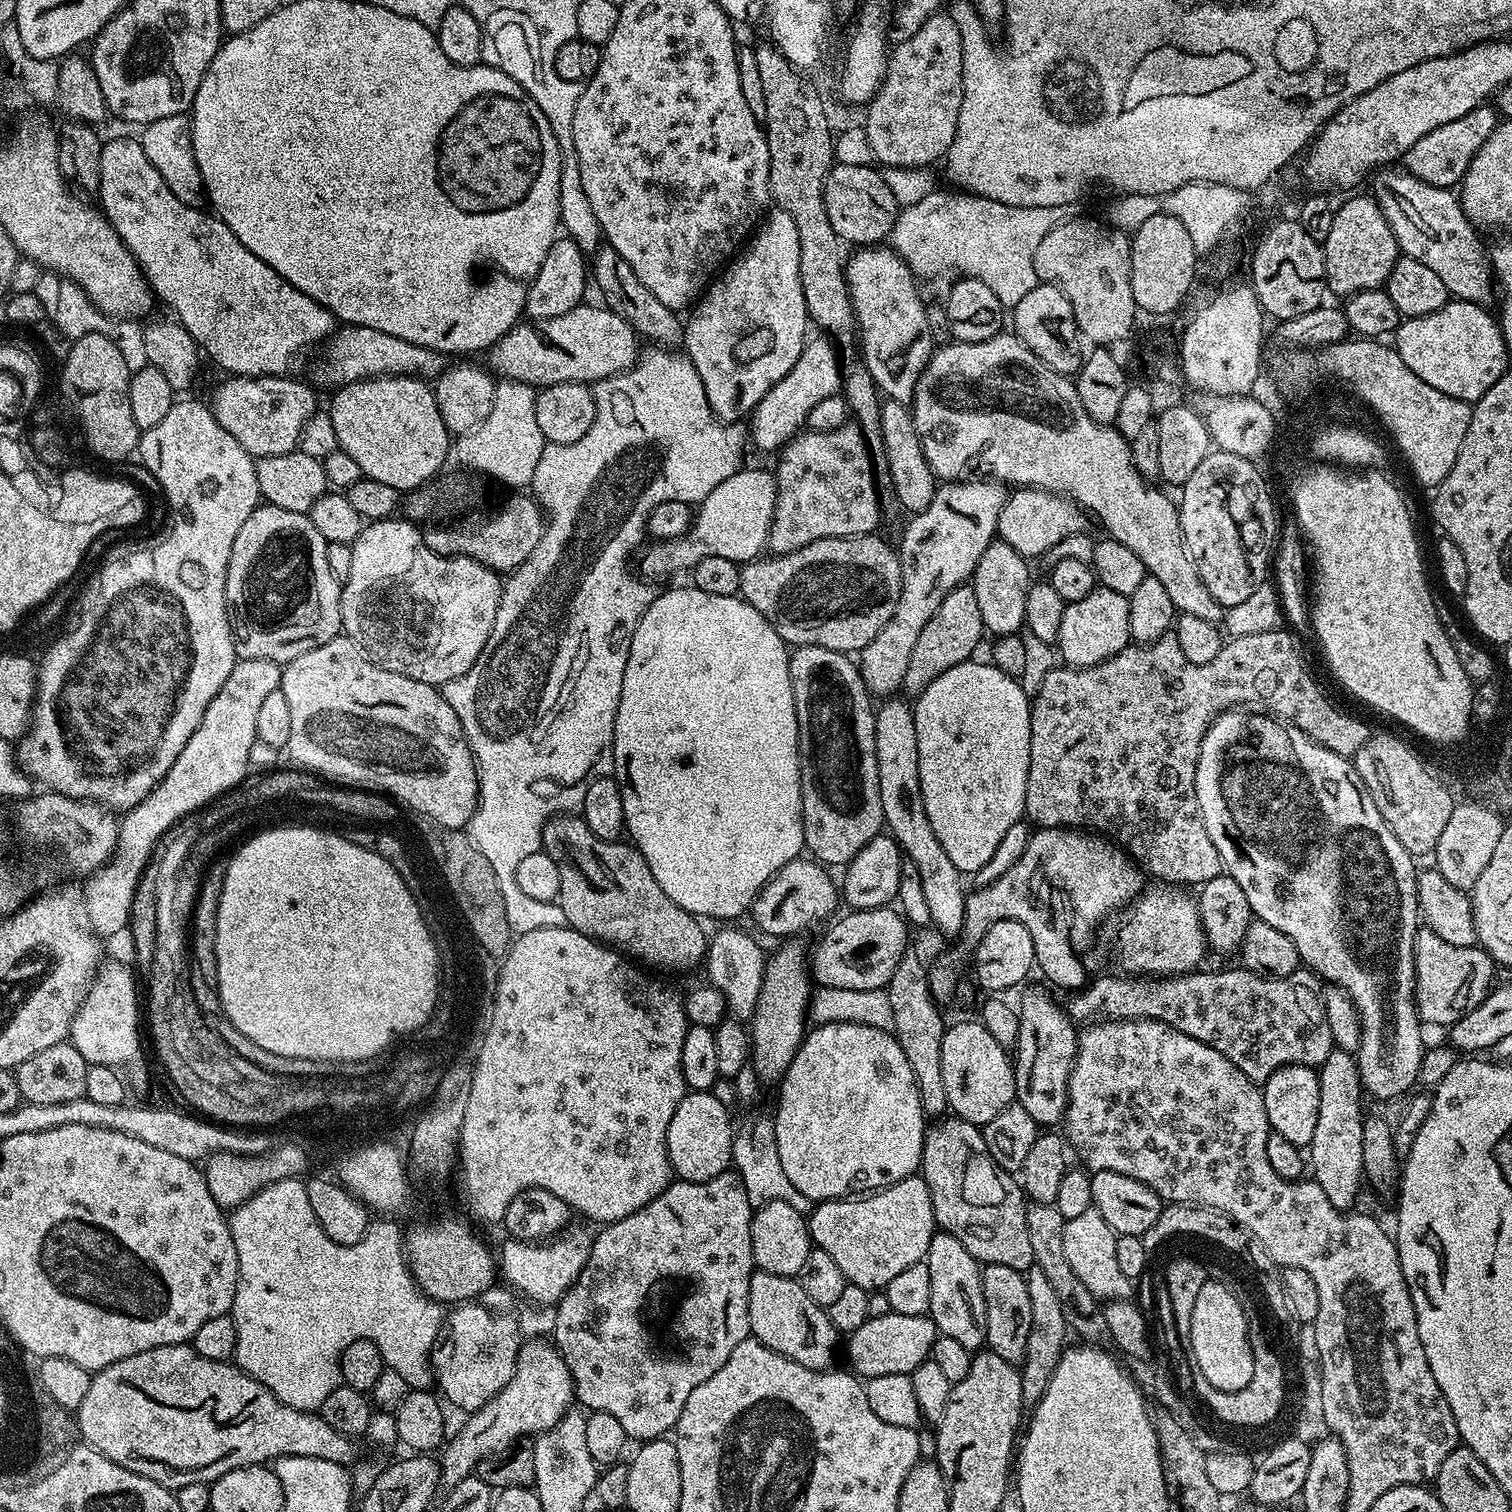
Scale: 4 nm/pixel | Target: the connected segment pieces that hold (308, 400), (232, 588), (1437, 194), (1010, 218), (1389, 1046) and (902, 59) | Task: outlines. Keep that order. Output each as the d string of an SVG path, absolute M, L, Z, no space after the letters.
M229 375L212 392L210 407L214 418L254 458L297 451L300 436L310 417L318 411L316 392L288 376Z
M264 502L255 508L250 518L246 518L242 530L238 530L238 538L234 538L226 574L228 620L232 624L234 650L239 659L262 658L283 666L341 635L342 584L334 578L334 574L330 574L327 545L328 541L314 530L314 522L303 512L282 510Z
M1388 166L1377 171L1371 177L1373 180L1370 192L1376 205L1382 210L1401 253L1422 262L1422 266L1430 266L1430 270L1434 270L1434 274L1438 274L1438 278L1442 278L1449 297L1481 306L1491 305L1492 292L1494 296L1492 265L1486 255L1486 248L1480 245L1480 240L1476 237L1477 229L1470 223L1468 216L1460 206L1457 193L1447 188L1430 186L1430 182L1422 182L1406 171L1397 170L1395 172L1394 169L1395 167Z
M934 190L926 198L914 204L901 207L896 214L896 221L890 235L890 247L897 252L911 270L913 277L948 276L951 272L960 278L986 282L994 294L998 294L998 302L1005 309L1015 308L1038 282L1035 274L1034 256L1038 246L1061 221L1069 219L1060 206L1014 206L1005 202L992 201L990 198L965 194L963 191L940 192Z
M1239 711L1223 712L1202 738L1200 757L1196 767L1196 797L1202 818L1206 822L1206 834L1210 834L1210 842L1220 855L1223 871L1242 886L1242 894L1246 894L1246 902L1252 907L1255 919L1274 926L1274 930L1282 930L1290 942L1298 950L1301 961L1311 971L1320 977L1321 981L1329 985L1343 988L1352 1000L1358 1017L1358 1047L1355 1049L1356 1066L1360 1075L1360 1086L1365 1093L1377 1096L1380 1100L1388 1100L1391 1096L1400 1096L1413 1083L1417 1083L1420 1074L1420 1063L1426 1051L1424 1036L1420 1033L1422 1021L1416 1014L1416 967L1414 966L1414 938L1418 931L1418 905L1416 903L1416 877L1418 868L1415 868L1414 858L1394 838L1390 826L1378 814L1378 806L1374 806L1374 798L1366 790L1362 778L1356 772L1355 763L1347 756L1334 754L1326 746L1311 740L1302 730L1283 720L1277 720L1268 714L1256 714L1249 722L1248 728L1256 732L1249 744L1239 748L1232 744L1224 749L1224 732L1240 732L1244 728L1244 720Z
M938 10L933 16L926 18L926 22L918 26L918 31L910 34L910 38L891 49L884 81L866 105L868 117L862 121L862 127L873 157L877 161L881 160L884 168L928 168L935 160L943 161L958 130L962 96L961 35L947 11Z

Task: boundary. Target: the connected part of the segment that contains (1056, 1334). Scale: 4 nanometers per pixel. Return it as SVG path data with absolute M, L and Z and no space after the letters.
M1031 1267L1026 1272L1026 1290L1030 1290L1030 1338L1026 1338L1026 1354L1023 1364L1019 1365L1022 1378L1022 1398L1025 1405L1034 1406L1044 1397L1046 1386L1050 1386L1050 1378L1064 1357L1066 1343L1064 1335L1070 1329L1064 1319L1062 1302L1058 1302L1058 1294L1054 1294L1054 1286L1046 1279L1046 1274L1038 1267Z

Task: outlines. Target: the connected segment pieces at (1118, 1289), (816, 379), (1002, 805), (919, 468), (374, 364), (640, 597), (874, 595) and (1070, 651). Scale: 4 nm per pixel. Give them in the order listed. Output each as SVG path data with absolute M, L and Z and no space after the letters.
M1093 1207L1082 1210L1078 1218L1064 1221L1062 1247L1066 1250L1066 1258L1070 1261L1074 1274L1082 1278L1086 1290L1090 1290L1090 1294L1094 1294L1101 1302L1127 1300L1133 1295L1133 1281L1128 1280L1118 1266L1116 1238L1116 1231L1106 1226L1106 1218L1102 1218L1102 1214L1098 1214L1098 1210Z
M812 338L805 343L801 356L794 363L793 368L782 379L775 382L772 389L751 411L750 440L751 443L752 440L756 443L758 451L775 453L783 448L805 427L810 410L814 410L814 406L818 406L822 398L830 398L841 391L842 364L841 361L836 361L837 349L831 339L820 339L824 340Z
M969 662L959 664L934 678L924 687L924 691L919 693L915 701L914 711L916 714L916 733L918 734L918 782L920 783L920 797L926 818L930 822L930 830L934 830L934 838L942 844L942 850L946 850L946 855L950 862L961 874L971 874L986 866L990 862L990 857L994 855L994 850L1002 842L1002 837L1014 822L1018 822L1025 815L1024 803L1026 802L1026 782L1028 781L1028 771L1030 770L1030 718L1032 717L1032 705L1029 693L1025 692L1020 685L1019 679L1015 676L1008 676L1002 669L997 668L991 662L976 664Z
M885 399L880 405L880 421L886 470L892 479L892 488L896 491L896 504L904 507L908 514L926 510L926 506L930 506L930 502L936 496L938 478L922 450L922 442L914 426L911 407L902 400Z
M366 326L337 327L323 348L324 353L316 364L316 376L322 383L331 386L353 384L359 380L370 380L374 376L436 378L446 368L445 353L394 338L394 334L382 334L382 330L370 330Z
M660 346L650 348L645 356L643 353L637 359L631 370L619 373L620 384L608 382L595 389L596 417L594 426L590 426L586 438L569 444L545 443L542 458L538 458L538 466L534 466L530 485L531 495L546 513L542 538L538 542L538 546L534 546L534 554L530 554L530 558L526 558L526 562L522 562L522 566L507 577L500 593L500 605L498 614L494 618L492 633L482 654L478 654L474 666L470 666L470 670L466 670L466 674L462 674L442 686L446 702L450 702L454 714L458 714L458 718L462 722L462 730L466 734L468 745L476 759L476 775L480 777L480 799L476 802L476 813L473 814L470 821L472 843L482 854L482 858L486 858L486 862L490 862L490 866L494 870L506 906L506 922L510 922L510 930L516 936L530 934L530 930L568 927L568 919L564 917L559 903L534 902L530 898L526 898L526 894L522 894L522 890L518 890L516 871L522 858L526 858L526 854L541 851L544 843L544 825L557 814L572 814L583 809L586 790L590 786L590 782L597 776L606 776L612 772L614 718L618 712L618 698L622 694L622 674L626 674L626 658L630 654L630 642L634 638L634 630L638 626L642 614L646 614L646 610L655 602L658 595L657 589L652 589L655 587L649 581L634 572L632 576L631 570L628 569L628 559L631 558L632 551L636 547L639 549L645 543L650 510L654 510L654 506L658 502L705 500L710 494L710 490L714 490L714 486L726 482L726 478L739 472L742 467L740 459L744 456L745 429L743 432L739 423L723 423L717 419L715 413L712 412L710 402L707 401L702 378L696 373L695 366L686 355L676 350L665 350Z
M880 534L827 536L785 556L764 559L741 567L739 595L774 626L788 646L809 644L858 654L890 622L900 601L900 557Z
M1103 586L1086 598L1067 605L1062 614L1062 626L1058 630L1058 656L1065 665L1073 668L1089 668L1117 656L1132 640L1130 630L1130 606L1128 597Z

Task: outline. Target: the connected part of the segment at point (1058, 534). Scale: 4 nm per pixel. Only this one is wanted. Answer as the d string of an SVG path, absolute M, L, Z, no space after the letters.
M1017 487L1016 492L1007 497L1000 511L996 531L999 539L1005 540L1018 554L1025 558L1043 557L1062 538L1070 538L1074 534L1087 529L1089 517L1083 508L1059 492L1049 492L1047 488Z

